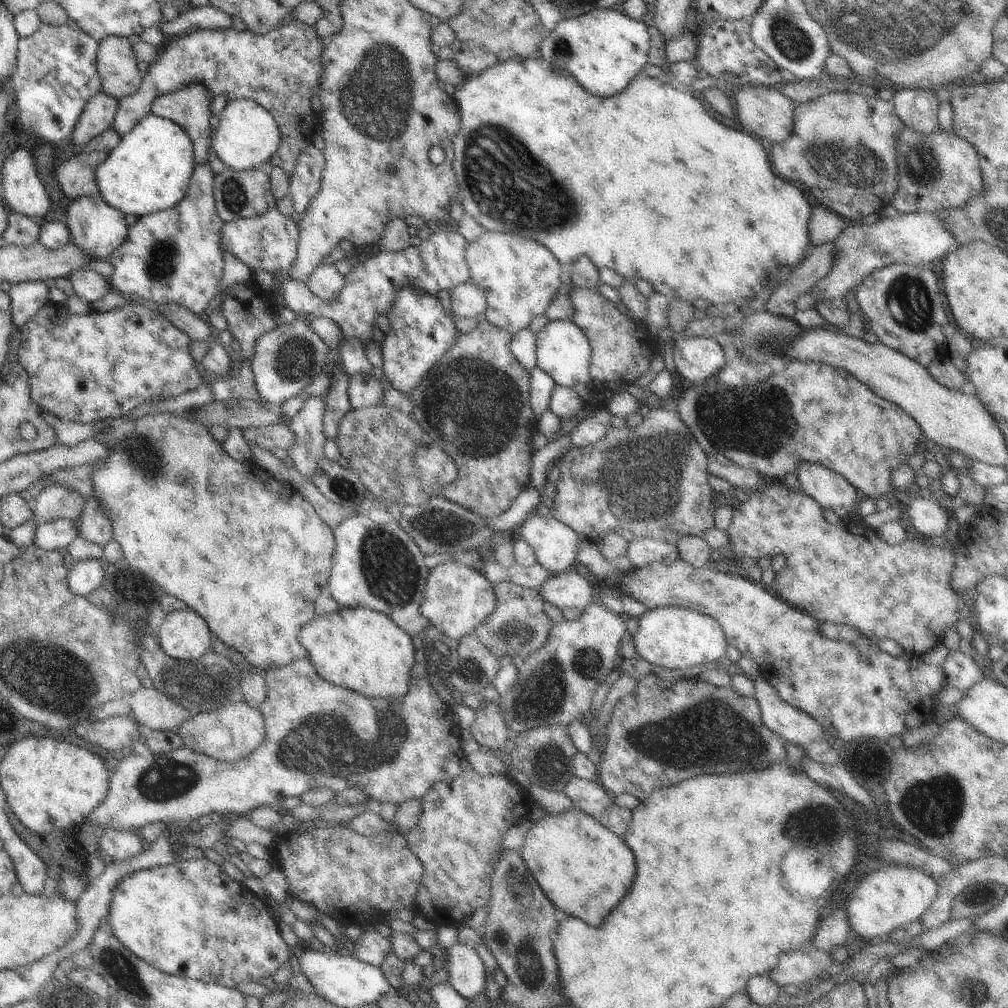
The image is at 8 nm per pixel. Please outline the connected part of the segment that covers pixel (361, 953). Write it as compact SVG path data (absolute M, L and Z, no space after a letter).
M364 930L356 942L356 957L366 964L381 967L386 957L393 952L392 935L388 938L378 931Z

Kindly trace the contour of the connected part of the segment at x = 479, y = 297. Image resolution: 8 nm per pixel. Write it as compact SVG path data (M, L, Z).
M474 282L460 283L450 293L451 312L455 320L480 318L486 310L486 296Z

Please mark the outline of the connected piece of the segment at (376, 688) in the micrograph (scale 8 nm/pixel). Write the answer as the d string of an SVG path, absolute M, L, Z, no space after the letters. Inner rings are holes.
M370 607L341 608L334 614L314 619L299 634L300 644L308 651L314 670L324 679L370 698L404 698L410 688L411 670L422 659L412 638L398 628L383 612Z

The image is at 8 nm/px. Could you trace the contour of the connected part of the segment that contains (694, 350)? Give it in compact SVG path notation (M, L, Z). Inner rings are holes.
M680 336L675 342L673 358L676 371L695 384L718 375L727 363L722 346L708 337Z

